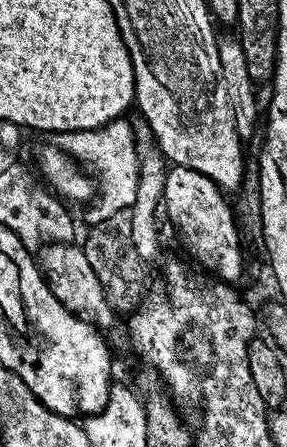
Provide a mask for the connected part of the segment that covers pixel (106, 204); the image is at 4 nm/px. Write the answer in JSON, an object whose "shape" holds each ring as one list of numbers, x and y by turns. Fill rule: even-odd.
{"shape":[[128,118,113,120,101,128,58,134,55,144,80,164,86,165,89,169,91,167,101,177,99,206,88,211,88,224,95,224,119,210,128,210,131,207,136,198,139,157,136,155,135,136]]}

